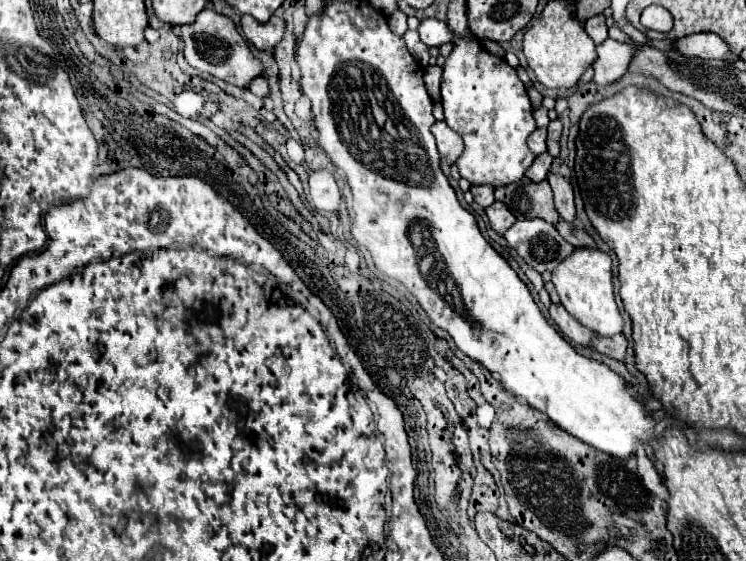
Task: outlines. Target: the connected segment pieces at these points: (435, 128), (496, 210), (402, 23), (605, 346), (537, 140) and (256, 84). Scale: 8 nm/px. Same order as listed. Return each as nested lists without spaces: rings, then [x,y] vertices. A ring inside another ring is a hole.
[[[434,122],[432,124],[432,134],[436,136],[442,160],[446,160],[448,164],[454,164],[464,150],[462,136],[458,132],[454,132],[446,122]]]
[[[494,202],[492,206],[488,206],[488,208],[486,208],[486,216],[488,216],[492,228],[494,228],[498,234],[504,234],[504,232],[514,224],[514,220],[516,220],[514,214],[508,210],[508,206],[502,204],[502,202]]]
[[[400,10],[392,12],[392,14],[388,16],[388,26],[390,26],[390,30],[392,30],[394,34],[402,36],[402,34],[408,30],[408,26],[406,26],[406,14],[400,12]]]
[[[616,334],[616,336],[610,336],[610,338],[606,338],[606,336],[596,336],[596,338],[592,340],[592,346],[594,346],[600,354],[606,354],[606,356],[616,358],[616,360],[624,360],[628,342],[626,342],[624,334]]]
[[[536,128],[530,136],[528,136],[528,146],[534,154],[542,154],[547,151],[546,145],[547,128]]]
[[[258,76],[248,88],[250,88],[252,94],[256,94],[256,96],[260,96],[260,98],[264,98],[264,96],[270,94],[270,86],[268,86],[268,80],[266,80],[264,76]]]

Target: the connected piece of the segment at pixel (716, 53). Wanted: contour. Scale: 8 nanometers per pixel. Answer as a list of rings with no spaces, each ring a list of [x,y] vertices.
[[[708,32],[708,34],[690,34],[686,38],[680,38],[672,44],[672,50],[678,50],[678,54],[686,56],[686,58],[724,58],[728,54],[728,46],[726,42]]]

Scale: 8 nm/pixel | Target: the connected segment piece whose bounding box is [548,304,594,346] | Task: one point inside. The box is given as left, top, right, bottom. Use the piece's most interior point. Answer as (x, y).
(571, 328)

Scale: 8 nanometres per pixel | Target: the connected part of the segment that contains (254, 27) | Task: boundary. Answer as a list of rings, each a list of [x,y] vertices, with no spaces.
[[[274,14],[264,24],[260,24],[256,18],[242,16],[242,32],[246,40],[258,50],[272,50],[282,40],[284,30],[286,30],[286,22],[278,14]]]

